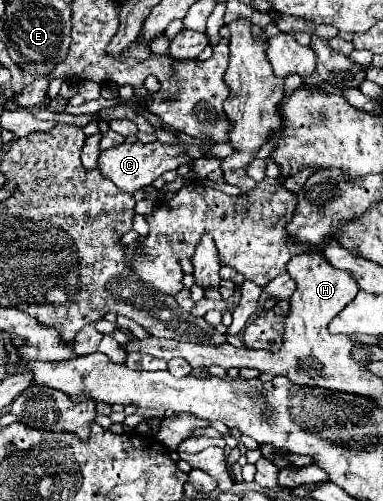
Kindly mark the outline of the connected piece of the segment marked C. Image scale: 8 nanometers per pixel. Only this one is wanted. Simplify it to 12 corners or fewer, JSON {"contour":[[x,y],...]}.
{"contour":[[122,143],[100,153],[98,169],[136,193],[164,171],[202,157],[196,145]]}

